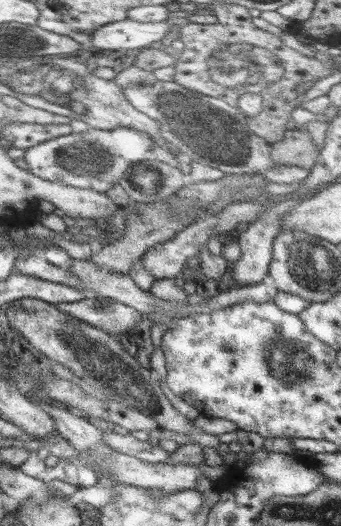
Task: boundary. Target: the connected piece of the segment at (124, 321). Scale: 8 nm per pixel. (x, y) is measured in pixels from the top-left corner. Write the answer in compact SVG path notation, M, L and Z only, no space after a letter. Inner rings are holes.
M99 296L74 303L54 303L52 306L117 338L140 321L140 314L134 308Z

